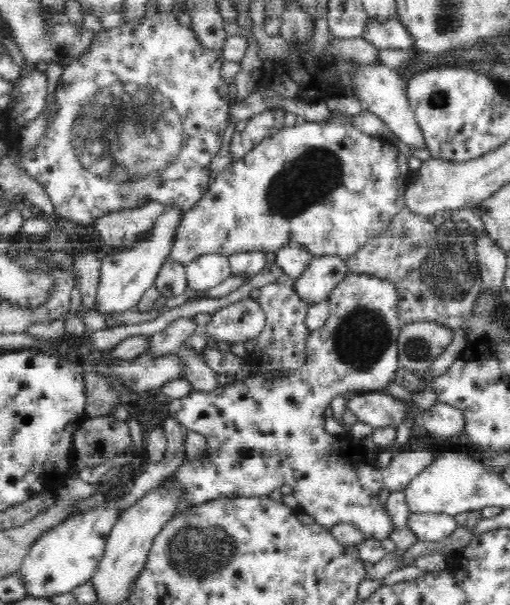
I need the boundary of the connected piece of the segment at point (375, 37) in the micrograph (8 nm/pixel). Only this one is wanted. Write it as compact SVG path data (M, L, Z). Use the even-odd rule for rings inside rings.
M390 18L381 22L373 19L367 22L363 39L377 49L393 48L394 50L416 50L415 41L399 18Z

